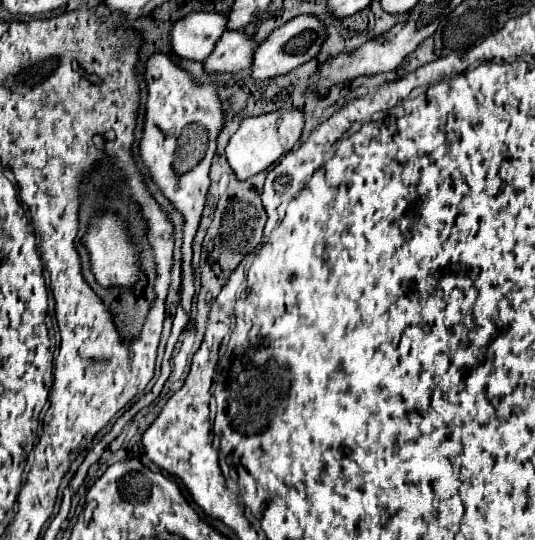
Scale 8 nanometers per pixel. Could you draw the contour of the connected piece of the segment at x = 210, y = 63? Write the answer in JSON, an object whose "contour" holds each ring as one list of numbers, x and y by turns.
{"contour":[[231,29,221,37,217,49,213,49,213,53,207,57,205,67,209,73,249,71,255,49,257,43,253,41,253,35,249,35,245,29]]}

